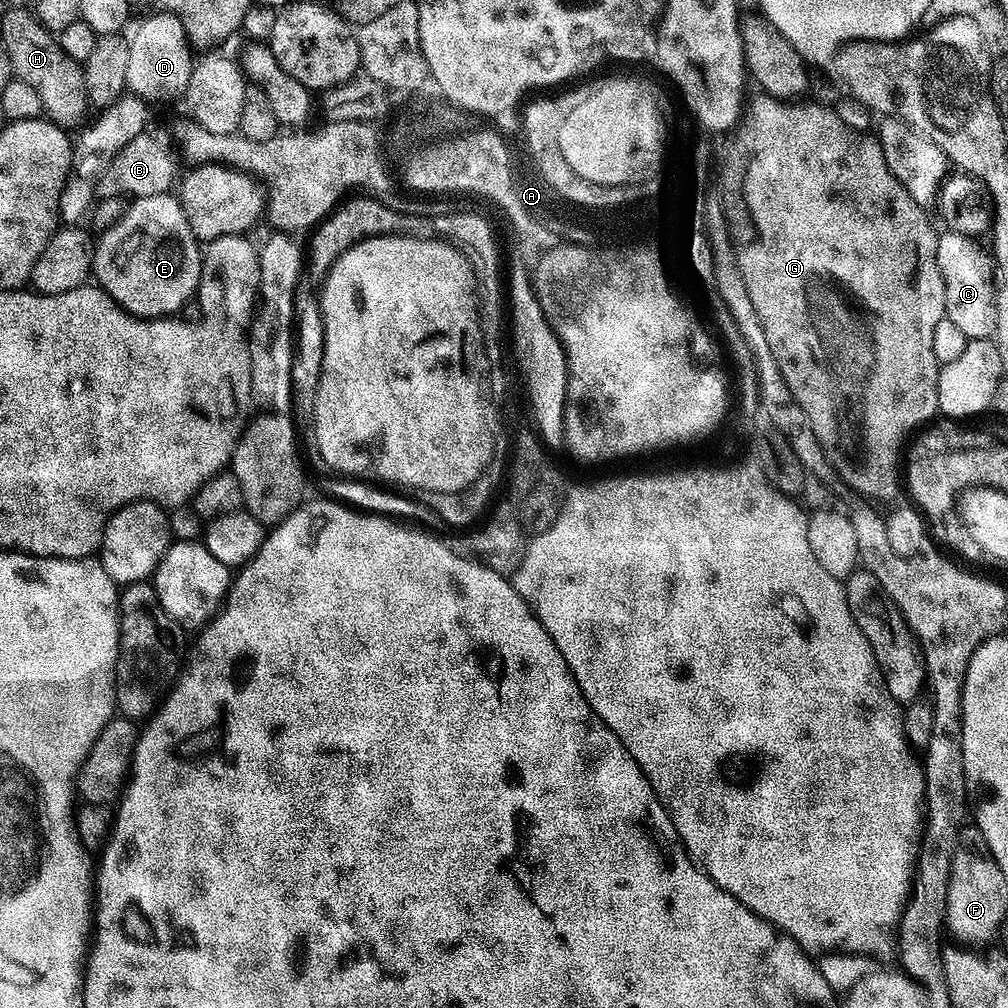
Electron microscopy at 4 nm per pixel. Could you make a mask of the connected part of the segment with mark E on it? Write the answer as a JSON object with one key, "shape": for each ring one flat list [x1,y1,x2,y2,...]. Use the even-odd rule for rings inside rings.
{"shape":[[163,192,162,194,154,194,146,198,135,198,125,207,122,218,114,226,110,226,105,232,99,233,98,239,94,244,92,254,92,276,95,283,104,289,106,294,110,294,110,298,114,298,114,302,118,302,118,306,122,306,132,316,140,316,143,320,159,320,161,318,172,318,177,315,176,312,183,306,187,300,191,301,196,295,196,287,200,285,200,261,202,259,202,248,198,243,196,236,190,230,190,224,186,222,186,216,180,206,179,199,175,195]]}

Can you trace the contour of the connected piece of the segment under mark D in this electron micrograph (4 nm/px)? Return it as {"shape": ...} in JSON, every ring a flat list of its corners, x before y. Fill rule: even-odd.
{"shape":[[157,11,154,14,138,23,130,22,122,33,128,43,127,50,130,51,125,89,150,104,181,97,189,85,194,63,194,54,182,22,169,12]]}

